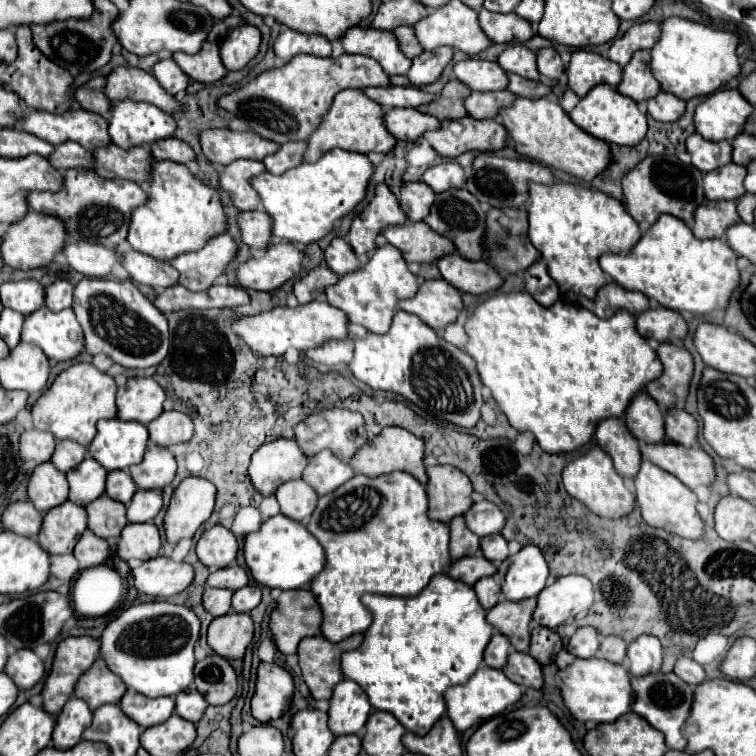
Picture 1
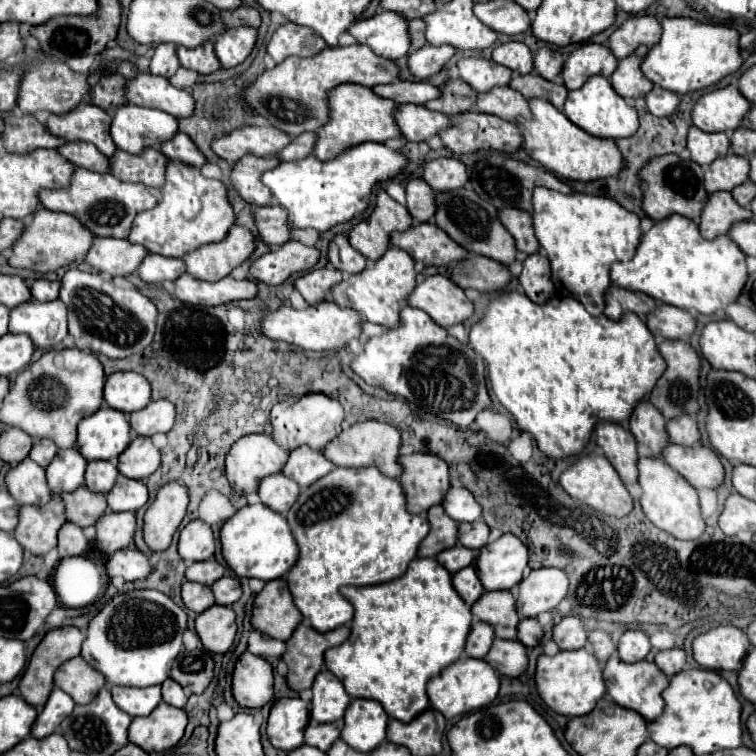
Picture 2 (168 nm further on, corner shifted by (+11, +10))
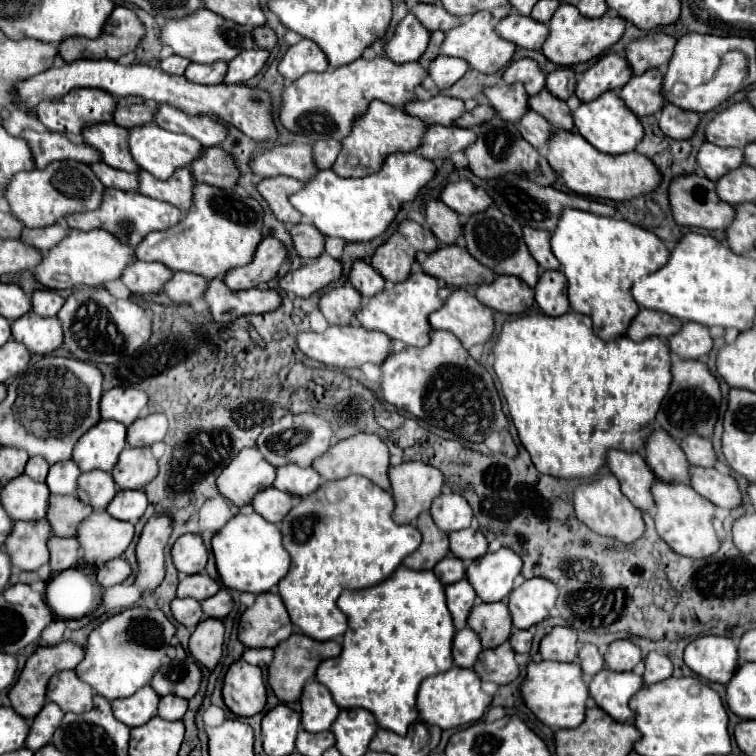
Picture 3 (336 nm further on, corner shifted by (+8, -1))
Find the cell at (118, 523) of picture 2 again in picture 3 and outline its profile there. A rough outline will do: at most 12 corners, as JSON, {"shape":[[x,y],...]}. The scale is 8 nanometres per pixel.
{"shape":[[94,511],[78,541],[90,565],[120,557],[134,525]]}

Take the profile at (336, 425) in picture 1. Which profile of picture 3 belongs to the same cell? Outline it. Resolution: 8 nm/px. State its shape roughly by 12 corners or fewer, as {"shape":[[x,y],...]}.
{"shape":[[316,413],[284,415],[258,437],[282,467],[310,467],[332,447],[332,425]]}

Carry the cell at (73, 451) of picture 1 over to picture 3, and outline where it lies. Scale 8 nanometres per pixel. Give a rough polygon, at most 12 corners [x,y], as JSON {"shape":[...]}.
{"shape":[[30,457],[26,475],[46,481],[50,465],[44,457]]}

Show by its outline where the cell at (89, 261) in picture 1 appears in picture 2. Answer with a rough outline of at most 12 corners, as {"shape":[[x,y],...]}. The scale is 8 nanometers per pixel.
{"shape":[[97,238],[85,262],[107,278],[135,274],[147,248]]}

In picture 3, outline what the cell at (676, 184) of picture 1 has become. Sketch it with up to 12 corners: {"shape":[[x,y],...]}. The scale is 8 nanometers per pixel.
{"shape":[[704,175],[674,177],[668,187],[680,227],[712,231],[732,223],[732,205],[716,199]]}

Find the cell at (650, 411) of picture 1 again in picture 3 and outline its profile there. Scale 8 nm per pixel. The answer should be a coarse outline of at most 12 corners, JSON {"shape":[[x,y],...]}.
{"shape":[[664,429],[646,437],[646,463],[662,481],[688,483],[684,451]]}

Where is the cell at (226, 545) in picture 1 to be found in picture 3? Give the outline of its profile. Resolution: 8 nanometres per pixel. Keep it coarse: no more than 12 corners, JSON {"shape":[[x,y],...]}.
{"shape":[[182,535],[172,547],[180,573],[202,573],[208,549],[200,535]]}

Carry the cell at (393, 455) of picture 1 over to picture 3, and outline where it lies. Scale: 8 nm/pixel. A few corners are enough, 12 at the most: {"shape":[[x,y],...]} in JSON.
{"shape":[[358,433],[312,467],[324,479],[356,473],[390,491],[384,439]]}

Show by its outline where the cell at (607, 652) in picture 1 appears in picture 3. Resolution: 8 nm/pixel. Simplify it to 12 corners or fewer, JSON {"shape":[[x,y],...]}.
{"shape":[[582,645],[578,661],[586,683],[606,667],[596,645]]}

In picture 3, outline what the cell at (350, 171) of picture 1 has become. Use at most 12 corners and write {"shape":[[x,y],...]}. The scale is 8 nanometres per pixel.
{"shape":[[420,153],[358,179],[320,171],[288,201],[326,237],[370,241],[434,177]]}

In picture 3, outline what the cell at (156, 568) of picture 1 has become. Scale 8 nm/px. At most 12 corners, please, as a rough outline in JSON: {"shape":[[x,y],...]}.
{"shape":[[112,559],[98,571],[98,583],[112,587],[132,575],[126,559]]}

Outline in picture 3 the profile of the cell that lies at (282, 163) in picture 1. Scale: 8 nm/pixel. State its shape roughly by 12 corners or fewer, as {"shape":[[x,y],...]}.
{"shape":[[336,139],[316,141],[312,157],[318,169],[330,169],[340,151]]}

